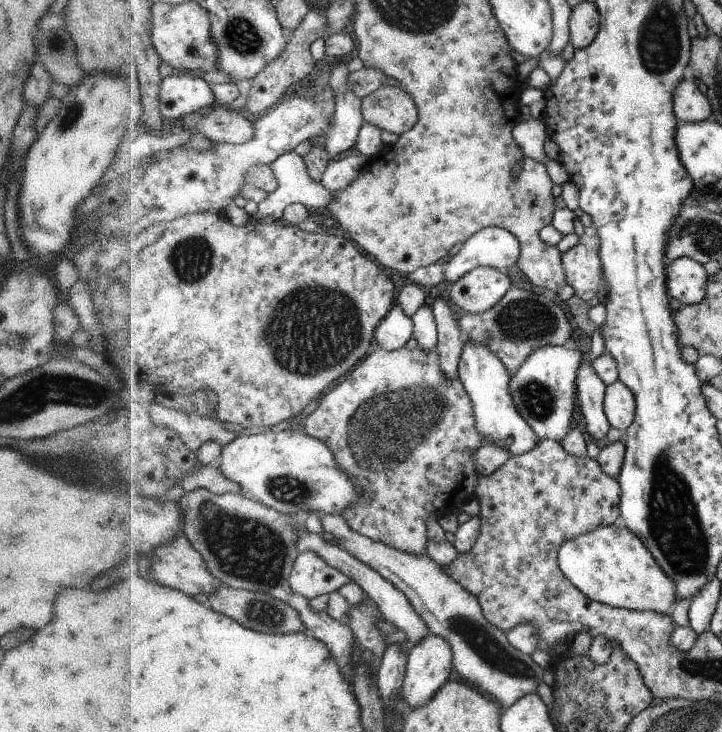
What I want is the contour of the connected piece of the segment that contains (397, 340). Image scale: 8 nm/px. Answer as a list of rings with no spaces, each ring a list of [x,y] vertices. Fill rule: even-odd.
[[[394,305],[388,312],[386,318],[380,322],[376,328],[376,342],[381,349],[395,351],[404,348],[408,340],[412,338],[414,332],[413,320],[402,306]]]

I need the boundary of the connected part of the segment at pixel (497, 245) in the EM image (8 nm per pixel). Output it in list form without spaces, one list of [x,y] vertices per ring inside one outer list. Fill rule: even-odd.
[[[489,226],[480,230],[444,264],[444,283],[438,288],[443,288],[447,282],[453,284],[461,280],[470,270],[480,266],[508,270],[518,264],[521,250],[518,238],[502,227]]]

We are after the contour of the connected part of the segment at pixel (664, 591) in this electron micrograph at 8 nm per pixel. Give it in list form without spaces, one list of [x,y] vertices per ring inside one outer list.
[[[612,524],[566,540],[558,550],[557,562],[566,578],[595,601],[662,616],[677,604],[676,584],[662,572],[662,566],[638,535],[622,526]]]

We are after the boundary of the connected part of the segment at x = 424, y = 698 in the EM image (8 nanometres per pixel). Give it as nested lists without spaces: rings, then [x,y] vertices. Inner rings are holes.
[[[429,633],[420,644],[412,645],[409,648],[406,672],[401,686],[404,702],[408,704],[410,710],[422,708],[432,698],[433,694],[449,680],[451,672],[452,650],[444,638]]]

